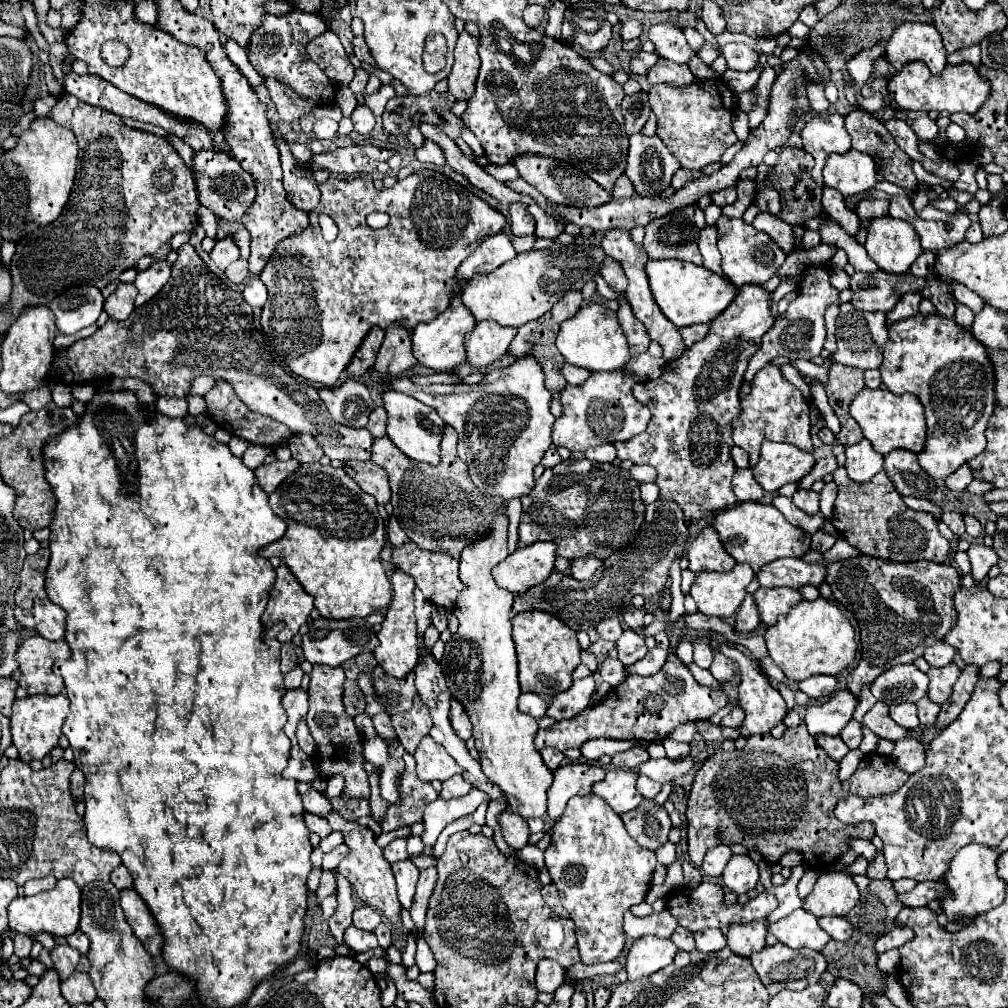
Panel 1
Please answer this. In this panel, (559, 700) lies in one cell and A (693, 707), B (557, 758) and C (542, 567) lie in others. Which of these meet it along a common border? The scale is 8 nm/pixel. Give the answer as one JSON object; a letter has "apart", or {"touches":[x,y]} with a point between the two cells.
{"A":{"touches":[573,715]},"B":"apart","C":"apart"}

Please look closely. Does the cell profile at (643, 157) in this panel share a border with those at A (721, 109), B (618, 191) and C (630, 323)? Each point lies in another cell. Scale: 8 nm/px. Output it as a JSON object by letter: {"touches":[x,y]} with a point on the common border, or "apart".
{"A":{"touches":[668,150]},"B":{"touches":[631,182]},"C":"apart"}

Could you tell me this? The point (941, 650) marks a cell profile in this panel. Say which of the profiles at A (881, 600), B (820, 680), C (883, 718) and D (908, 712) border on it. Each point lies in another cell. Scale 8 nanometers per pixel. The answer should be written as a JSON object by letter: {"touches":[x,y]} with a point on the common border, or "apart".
{"A":{"touches":[930,645]},"B":"apart","C":"apart","D":"apart"}

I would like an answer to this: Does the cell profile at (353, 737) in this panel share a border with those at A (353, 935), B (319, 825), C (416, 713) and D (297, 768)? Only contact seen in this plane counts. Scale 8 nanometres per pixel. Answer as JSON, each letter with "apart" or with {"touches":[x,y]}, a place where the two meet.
{"A":"apart","B":"apart","C":"apart","D":{"touches":[317,767]}}

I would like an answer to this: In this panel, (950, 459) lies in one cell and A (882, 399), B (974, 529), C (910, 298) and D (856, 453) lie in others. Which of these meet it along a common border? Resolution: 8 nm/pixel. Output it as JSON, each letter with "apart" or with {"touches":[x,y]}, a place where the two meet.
{"A":{"touches":[923,410]},"B":"apart","C":{"touches":[903,319]},"D":"apart"}

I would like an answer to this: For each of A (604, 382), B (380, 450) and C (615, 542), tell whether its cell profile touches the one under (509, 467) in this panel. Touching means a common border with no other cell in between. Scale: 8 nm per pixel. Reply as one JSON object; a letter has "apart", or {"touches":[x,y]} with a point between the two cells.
{"A":{"touches":[551,432]},"B":{"touches":[469,469]},"C":{"touches":[530,490]}}

